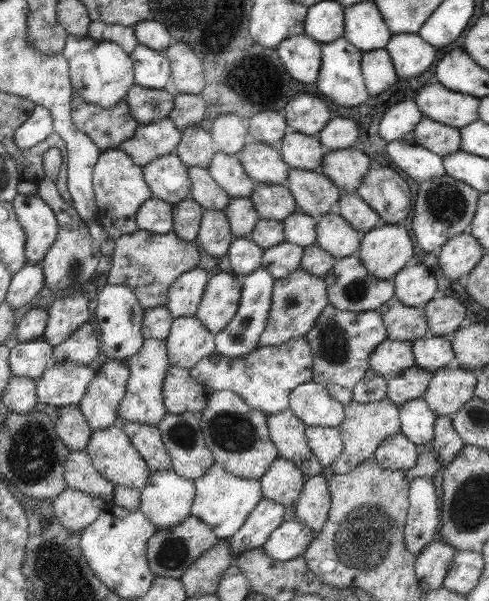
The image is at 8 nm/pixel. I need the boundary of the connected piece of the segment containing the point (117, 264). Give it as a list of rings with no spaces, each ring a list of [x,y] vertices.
[[[137,229],[114,240],[111,267],[106,276],[107,283],[130,287],[143,309],[165,307],[168,288],[181,273],[196,268],[198,257],[200,253],[195,241],[181,240],[172,231],[160,235]]]

